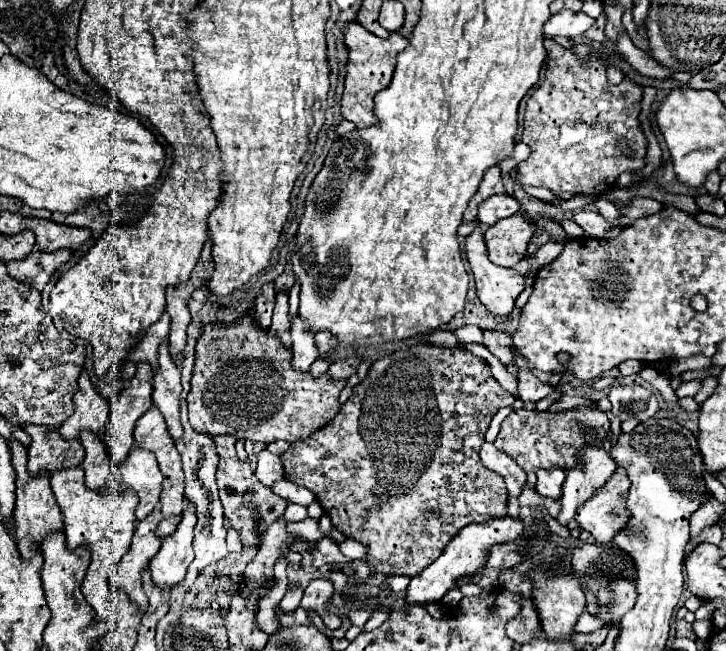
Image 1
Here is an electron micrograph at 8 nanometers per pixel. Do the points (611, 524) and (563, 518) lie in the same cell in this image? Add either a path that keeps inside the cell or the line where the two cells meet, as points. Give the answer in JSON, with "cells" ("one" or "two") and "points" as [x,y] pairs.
{"cells":"two","points":[[575,520],[578,507],[593,499],[594,495],[606,484],[606,481],[612,477],[614,471],[619,466]]}

